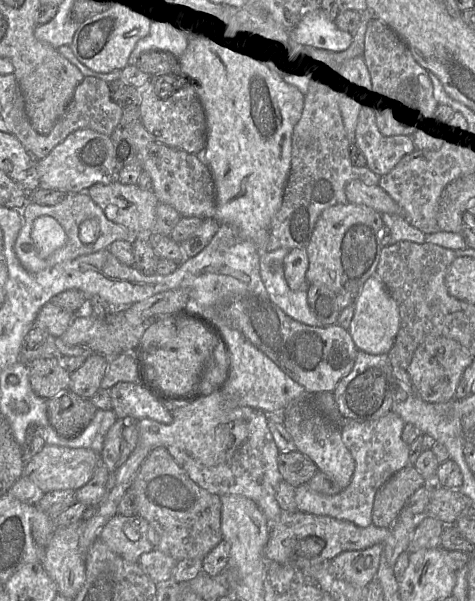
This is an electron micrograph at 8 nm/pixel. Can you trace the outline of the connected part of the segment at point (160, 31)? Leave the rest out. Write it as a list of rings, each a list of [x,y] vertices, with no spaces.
[[[168,19],[160,26],[153,26],[149,34],[135,45],[127,66],[135,66],[139,56],[148,51],[167,52],[178,59],[188,47],[188,40],[180,33],[175,20],[180,19]]]

